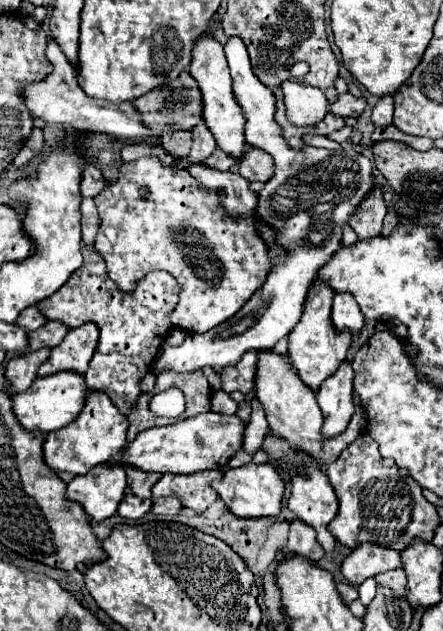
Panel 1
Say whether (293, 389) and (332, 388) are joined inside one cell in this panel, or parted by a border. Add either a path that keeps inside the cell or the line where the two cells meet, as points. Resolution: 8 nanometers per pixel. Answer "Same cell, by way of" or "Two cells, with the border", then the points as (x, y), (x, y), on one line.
Two cells, with the border (316, 392), (316, 400), (323, 414), (323, 426), (321, 427), (323, 437), (331, 438), (344, 433), (345, 429), (349, 426), (355, 408)

